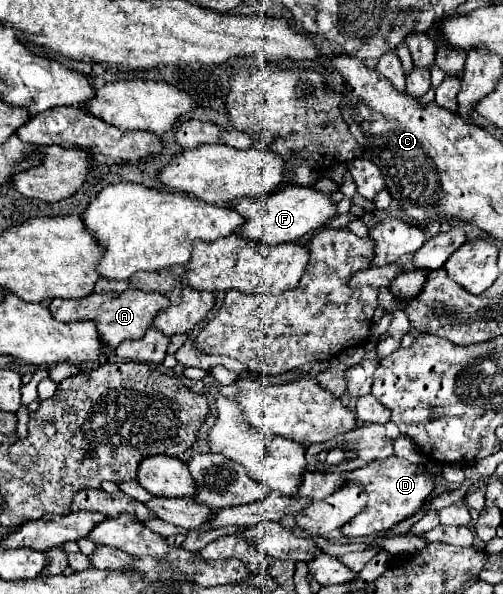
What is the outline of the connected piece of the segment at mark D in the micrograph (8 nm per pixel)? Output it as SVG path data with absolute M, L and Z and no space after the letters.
M390 456L386 460L374 460L374 464L358 468L358 486L366 490L368 502L366 508L358 516L354 516L354 520L350 520L350 524L344 524L340 528L346 538L364 538L376 532L384 532L412 516L418 508L422 508L422 504L434 490L434 476L430 476L424 466L416 466L404 458Z

